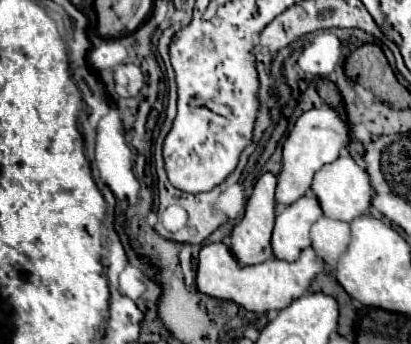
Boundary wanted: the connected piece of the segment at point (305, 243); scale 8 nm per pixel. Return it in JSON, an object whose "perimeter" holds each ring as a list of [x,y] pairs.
{"perimeter":[[[312,194],[302,196],[298,202],[286,206],[276,218],[272,230],[272,252],[276,258],[294,262],[300,252],[310,246],[310,226],[322,216],[322,208]]]}

